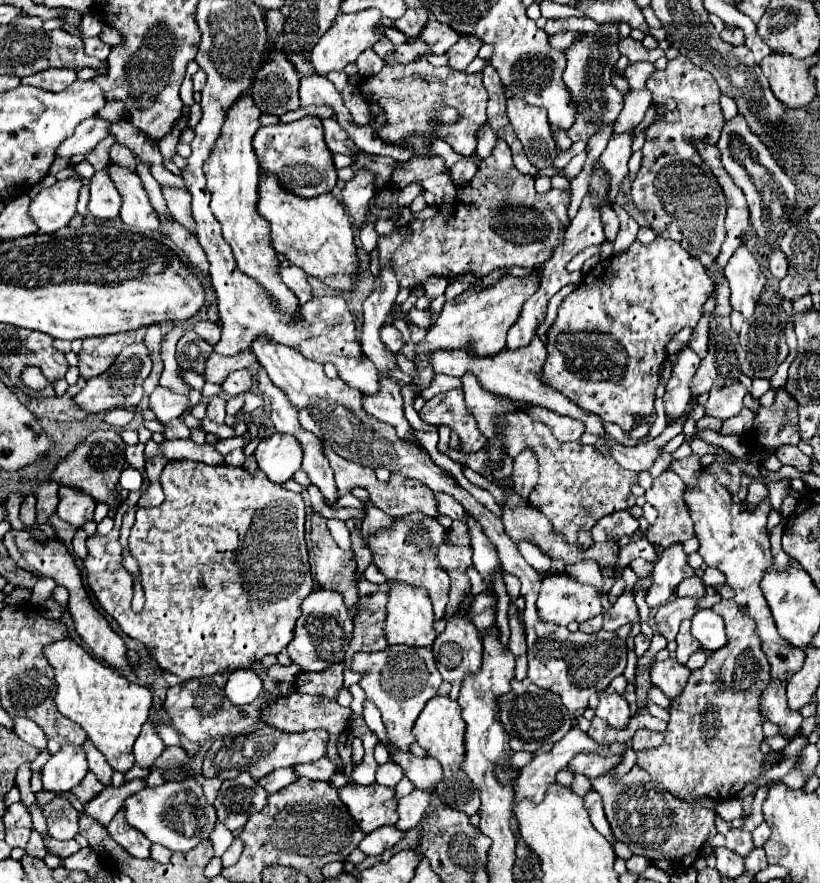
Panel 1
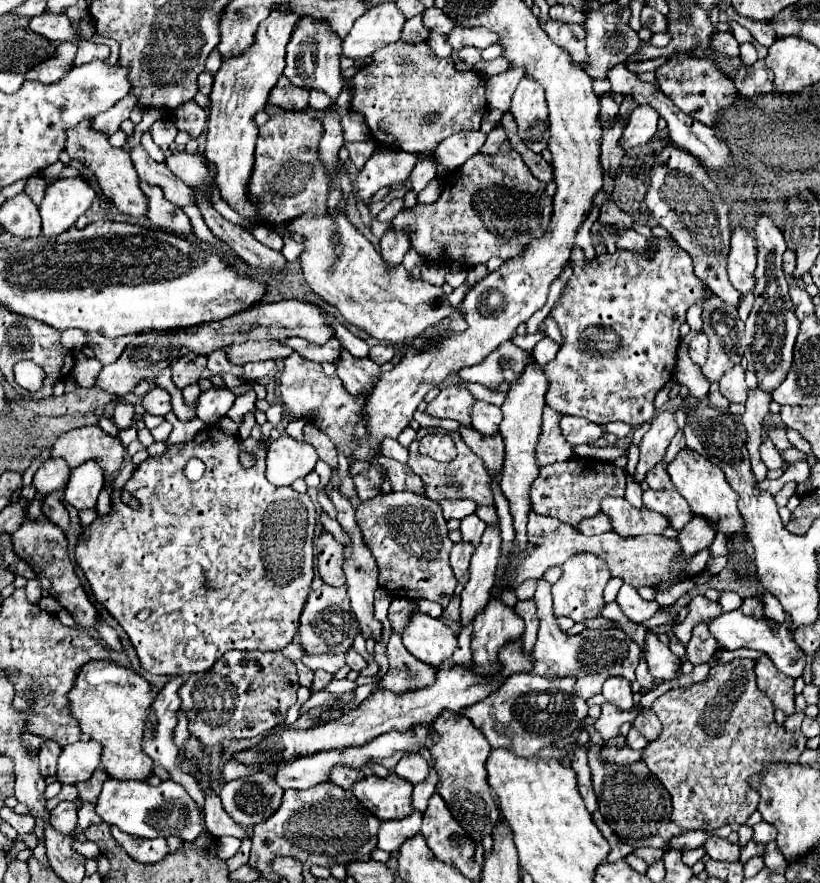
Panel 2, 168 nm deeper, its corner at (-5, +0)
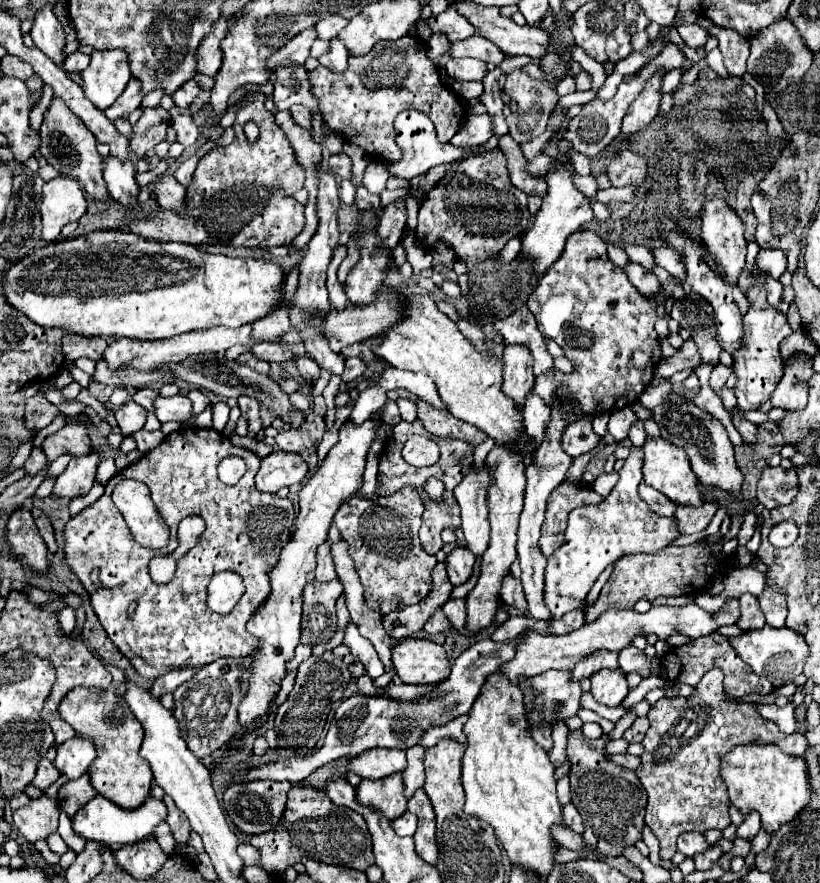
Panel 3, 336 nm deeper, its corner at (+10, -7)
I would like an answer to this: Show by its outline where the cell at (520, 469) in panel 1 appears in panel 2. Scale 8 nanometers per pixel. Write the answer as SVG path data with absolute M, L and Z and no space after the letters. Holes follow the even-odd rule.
M548 405L544 407L544 417L542 417L542 433L540 441L536 445L536 465L542 469L544 465L552 465L558 461L566 461L574 455L572 445L566 443L562 437L562 431L558 427L560 413L550 409Z

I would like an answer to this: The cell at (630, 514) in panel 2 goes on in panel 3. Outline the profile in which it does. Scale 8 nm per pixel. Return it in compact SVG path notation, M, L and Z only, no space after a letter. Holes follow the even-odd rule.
M633 448L631 456L619 470L619 482L611 494L595 506L581 506L569 514L569 526L565 530L563 544L549 556L545 570L545 604L551 610L551 618L585 606L587 592L595 584L597 576L615 560L625 554L655 554L669 546L677 536L677 520L657 516L639 498L637 486L643 480L643 450Z

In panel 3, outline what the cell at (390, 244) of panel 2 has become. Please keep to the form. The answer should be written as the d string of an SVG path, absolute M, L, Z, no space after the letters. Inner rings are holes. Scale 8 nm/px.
M405 198L391 202L389 206L385 206L381 218L379 218L379 226L377 226L377 234L379 238L383 238L385 246L395 248L401 242L403 230L407 224L407 212L405 212Z

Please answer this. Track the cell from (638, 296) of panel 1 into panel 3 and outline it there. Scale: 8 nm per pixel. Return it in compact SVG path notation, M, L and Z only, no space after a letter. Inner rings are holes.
M595 232L571 234L559 260L545 272L545 276L533 288L527 306L537 318L541 334L549 336L565 350L565 356L573 362L575 372L567 376L563 372L551 370L549 376L541 376L535 380L535 392L547 402L547 406L551 406L555 388L559 388L561 384L569 386L573 394L575 410L579 410L579 414L571 416L569 422L575 422L581 418L593 418L597 414L611 414L623 408L623 404L631 406L649 386L655 366L661 362L661 346L653 330L653 324L657 320L655 310L663 300L665 296L661 296L659 300L641 296L637 288L633 288L625 272L609 260L607 244Z

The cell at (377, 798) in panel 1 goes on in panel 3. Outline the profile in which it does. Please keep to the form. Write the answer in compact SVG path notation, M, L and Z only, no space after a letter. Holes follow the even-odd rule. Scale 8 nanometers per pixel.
M401 772L397 776L387 776L385 780L363 778L357 786L357 798L361 804L381 810L389 820L395 820L407 810L407 800L403 794L405 786Z

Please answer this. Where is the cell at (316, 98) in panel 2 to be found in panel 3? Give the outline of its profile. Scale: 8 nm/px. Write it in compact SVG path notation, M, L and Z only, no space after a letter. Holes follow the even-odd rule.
M291 108L293 122L305 130L311 130L311 112L307 108Z

